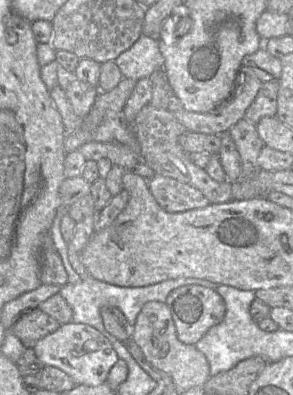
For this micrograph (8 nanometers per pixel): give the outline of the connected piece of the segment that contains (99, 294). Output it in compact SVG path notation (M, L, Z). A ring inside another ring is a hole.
M88 278L76 284L67 283L63 286L59 294L68 302L73 309L73 323L88 324L100 333L102 333L109 341L113 337L106 330L101 317L101 309L103 307L116 307L127 318L128 323L133 327L136 323L137 316L141 312L143 306L151 301L166 302L168 295L177 288L188 285L200 285L212 289L216 289L219 284L199 278L178 278L166 280L157 284L145 287L121 287L103 282L94 278Z

